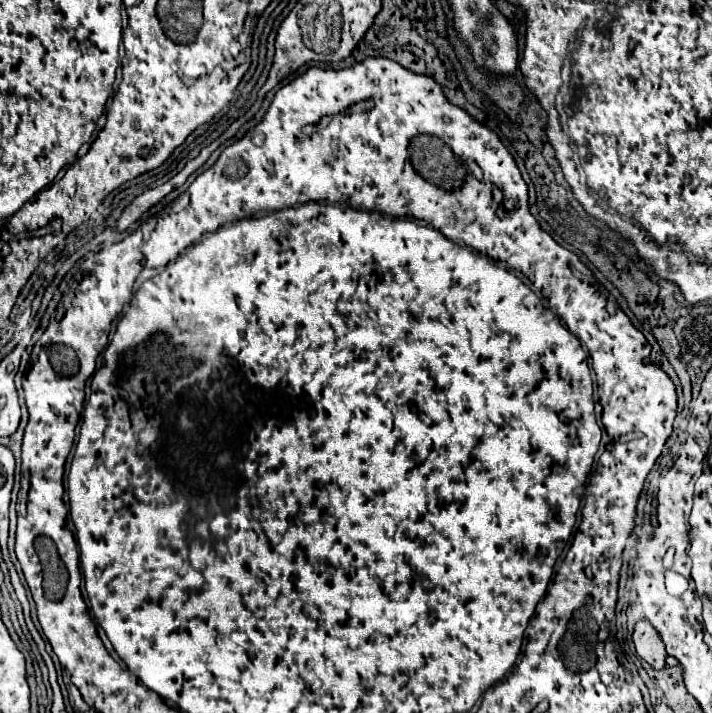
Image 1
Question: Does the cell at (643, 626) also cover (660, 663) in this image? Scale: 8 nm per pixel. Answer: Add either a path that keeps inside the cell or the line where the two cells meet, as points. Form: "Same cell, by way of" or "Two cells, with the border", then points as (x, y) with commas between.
Same cell, by way of (649, 634)

